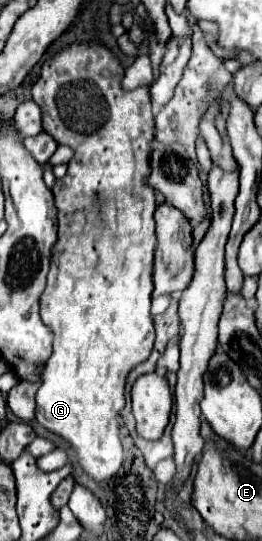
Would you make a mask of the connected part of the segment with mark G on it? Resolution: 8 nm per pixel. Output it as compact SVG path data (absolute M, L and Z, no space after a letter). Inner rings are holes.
M69 45L55 57L47 59L41 69L39 81L33 85L33 101L41 107L43 113L43 129L59 143L59 145L69 145L75 149L75 157L69 161L67 175L63 179L57 179L53 185L53 195L55 195L55 205L59 211L59 241L53 247L51 255L51 271L47 275L47 287L41 295L41 319L43 323L51 329L53 333L53 355L49 357L45 371L41 375L41 387L37 391L37 423L45 427L47 431L59 435L65 439L75 455L77 455L77 465L95 481L107 481L121 469L123 465L123 447L119 439L119 413L125 407L125 379L127 373L141 361L145 361L153 349L155 341L155 327L153 327L153 317L149 313L151 307L151 291L153 291L153 249L155 249L155 193L151 187L145 185L145 177L149 175L149 153L151 153L151 139L153 139L153 107L149 99L149 89L141 87L131 93L125 93L121 89L121 79L123 79L123 67L119 61L101 45Z

